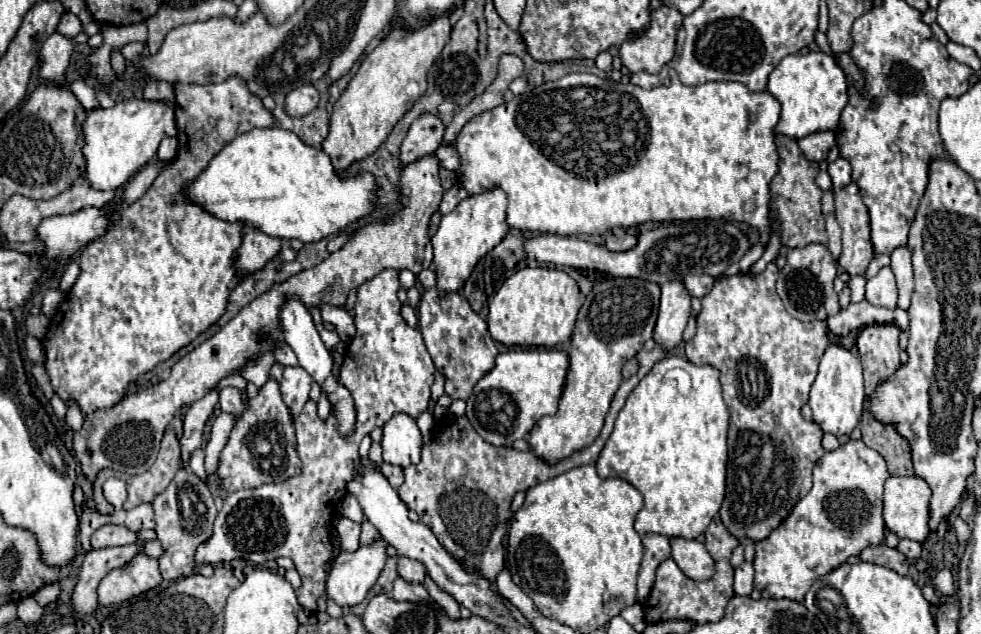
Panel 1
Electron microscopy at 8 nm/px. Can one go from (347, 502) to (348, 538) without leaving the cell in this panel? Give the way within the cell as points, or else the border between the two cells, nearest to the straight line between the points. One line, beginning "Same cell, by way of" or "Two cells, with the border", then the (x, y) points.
Two cells, with the border (338, 516), (348, 518), (350, 519), (350, 521), (353, 521), (354, 523), (361, 524)

